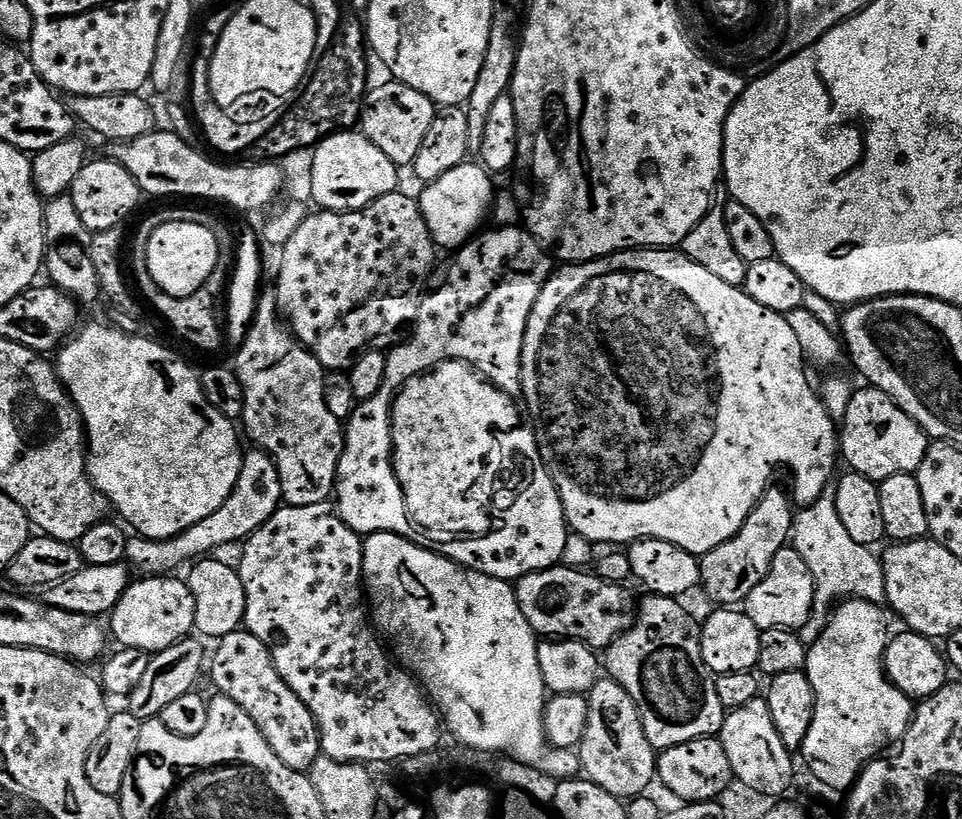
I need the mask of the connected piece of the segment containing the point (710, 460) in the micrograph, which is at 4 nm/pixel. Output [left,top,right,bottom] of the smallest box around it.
[522,250,841,558]

